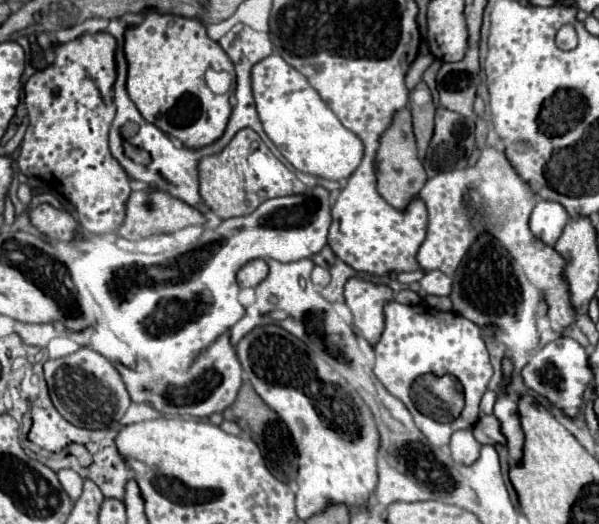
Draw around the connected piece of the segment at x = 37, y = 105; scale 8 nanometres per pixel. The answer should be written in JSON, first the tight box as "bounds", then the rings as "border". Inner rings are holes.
{"bounds":[18,33,132,235],"border":[[[108,33],[80,35],[70,43],[58,45],[54,63],[40,73],[34,73],[24,85],[24,103],[30,123],[20,145],[18,169],[26,177],[40,177],[50,181],[58,193],[68,193],[68,201],[76,207],[80,227],[94,235],[110,235],[124,223],[126,201],[132,193],[132,179],[108,149],[108,129],[116,115],[112,101],[112,85],[116,79],[114,51],[116,39]]]}

